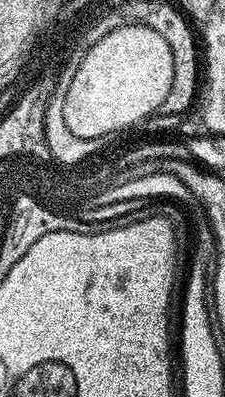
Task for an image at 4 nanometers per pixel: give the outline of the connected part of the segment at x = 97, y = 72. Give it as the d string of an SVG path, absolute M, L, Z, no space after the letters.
M127 24L110 34L106 34L93 46L74 71L67 82L65 118L70 131L84 140L100 140L111 132L120 132L131 124L147 118L168 103L170 86L174 82L174 58L170 58L170 46L158 30L150 30L141 24Z

